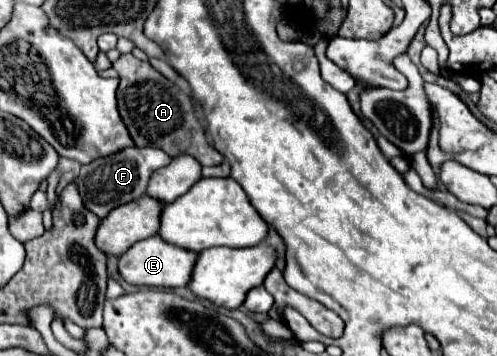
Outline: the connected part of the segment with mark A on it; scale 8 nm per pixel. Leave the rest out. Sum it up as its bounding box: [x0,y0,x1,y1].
[113,53,223,167]

